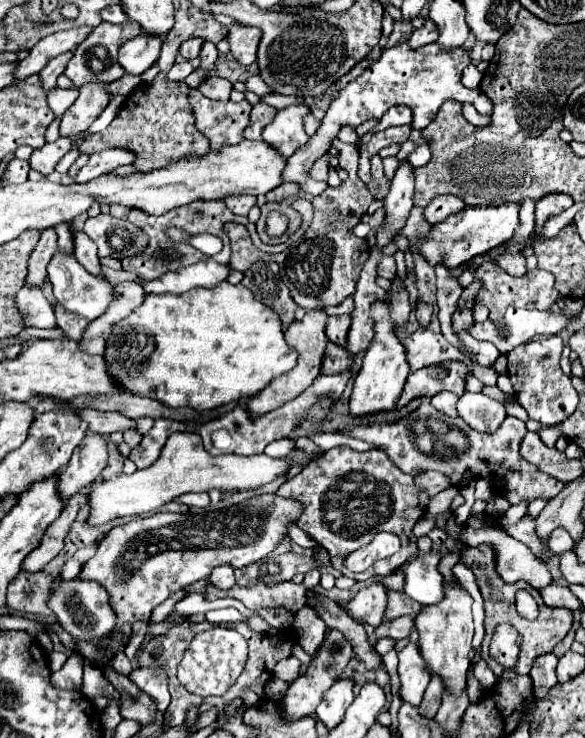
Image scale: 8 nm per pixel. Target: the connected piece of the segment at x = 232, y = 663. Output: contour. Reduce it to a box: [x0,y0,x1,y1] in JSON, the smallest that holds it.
[179,626,247,696]

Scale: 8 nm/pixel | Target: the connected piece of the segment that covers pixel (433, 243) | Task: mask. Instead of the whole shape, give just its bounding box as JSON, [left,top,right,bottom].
[419,202,519,268]

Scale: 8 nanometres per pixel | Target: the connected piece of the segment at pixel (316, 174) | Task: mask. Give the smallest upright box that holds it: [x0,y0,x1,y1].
[309,158,329,180]

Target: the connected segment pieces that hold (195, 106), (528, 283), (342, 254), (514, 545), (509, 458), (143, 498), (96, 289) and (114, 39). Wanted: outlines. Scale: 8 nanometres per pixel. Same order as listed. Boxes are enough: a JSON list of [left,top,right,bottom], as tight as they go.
[[187,88,251,150],[474,264,559,322],[269,138,375,310],[461,528,551,588],[339,402,565,504],[89,432,323,526],[47,250,115,322],[65,20,143,88]]

